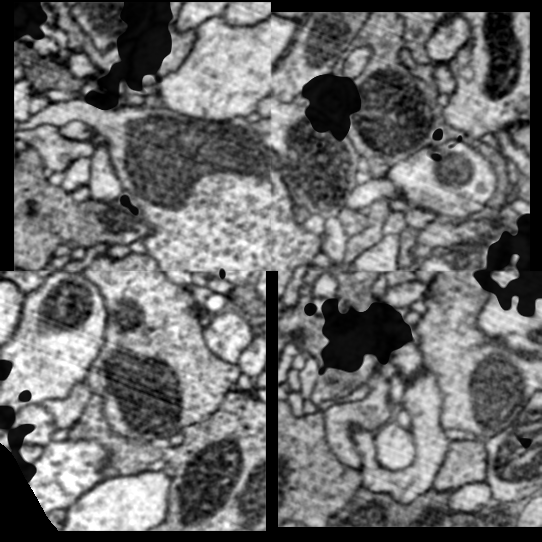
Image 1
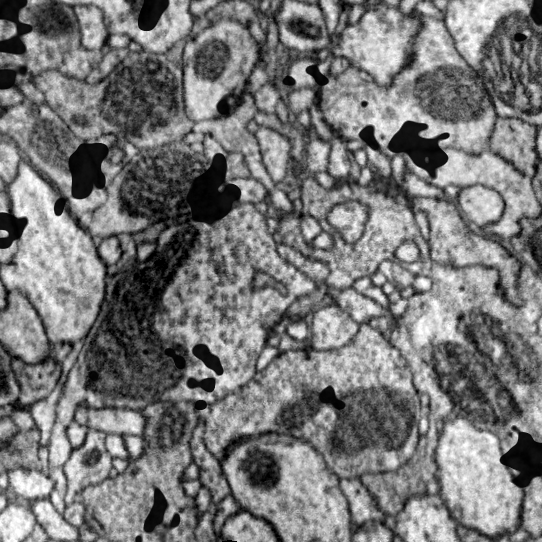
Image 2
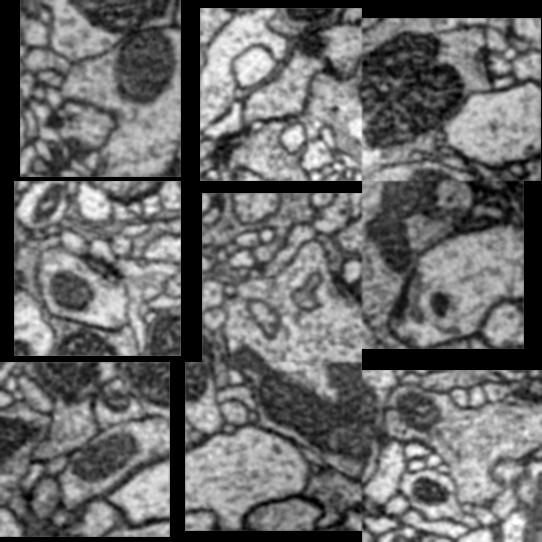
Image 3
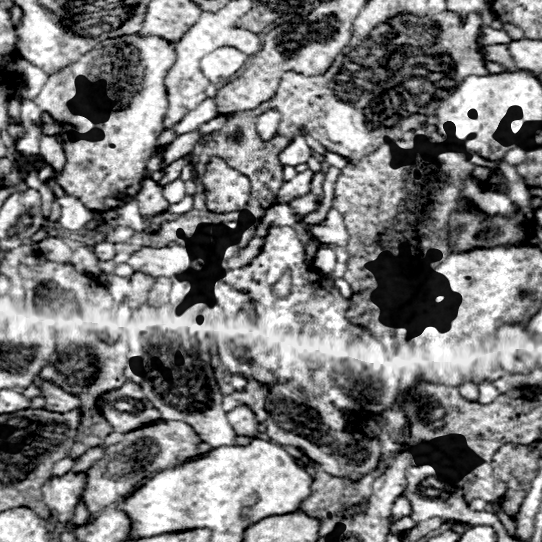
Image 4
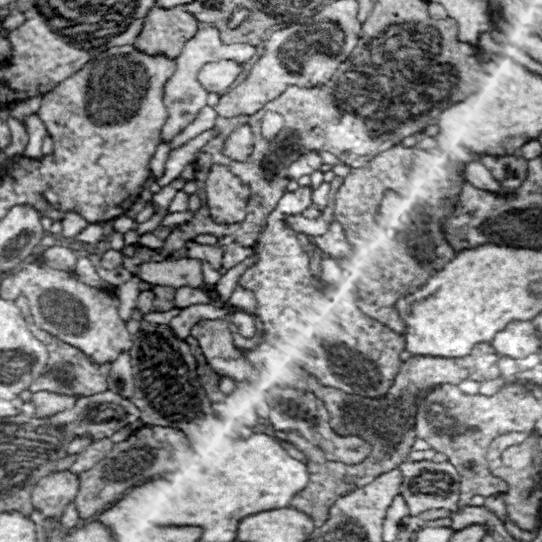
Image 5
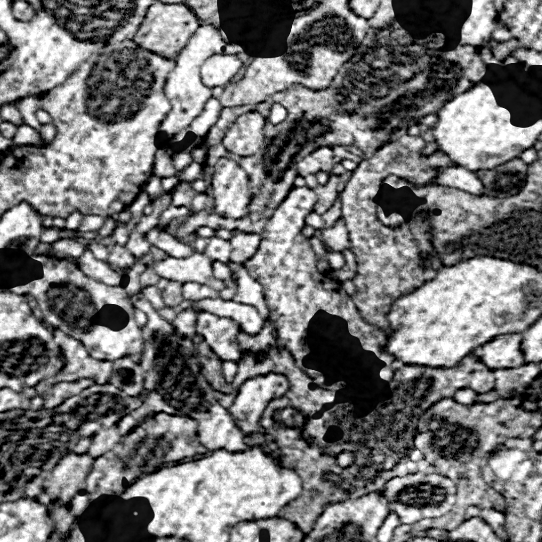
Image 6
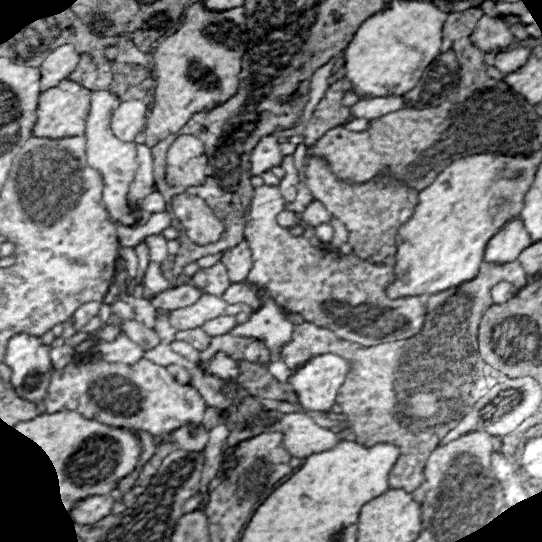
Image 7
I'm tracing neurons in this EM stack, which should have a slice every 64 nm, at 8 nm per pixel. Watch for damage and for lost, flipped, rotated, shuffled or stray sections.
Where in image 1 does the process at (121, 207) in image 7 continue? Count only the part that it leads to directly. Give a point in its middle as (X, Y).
(422, 400)

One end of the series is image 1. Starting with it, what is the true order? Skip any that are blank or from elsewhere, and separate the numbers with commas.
1, 2, 3, 4, 5, 6, 7

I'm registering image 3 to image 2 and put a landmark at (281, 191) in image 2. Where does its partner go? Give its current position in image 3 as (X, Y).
(215, 260)

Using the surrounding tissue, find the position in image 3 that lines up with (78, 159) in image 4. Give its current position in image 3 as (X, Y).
(105, 155)

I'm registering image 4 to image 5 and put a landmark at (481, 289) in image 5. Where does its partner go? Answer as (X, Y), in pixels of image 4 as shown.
(469, 297)

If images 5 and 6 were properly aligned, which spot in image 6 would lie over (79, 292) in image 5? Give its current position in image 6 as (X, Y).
(84, 284)

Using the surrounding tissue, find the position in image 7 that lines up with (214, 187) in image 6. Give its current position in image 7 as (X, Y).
(181, 223)

